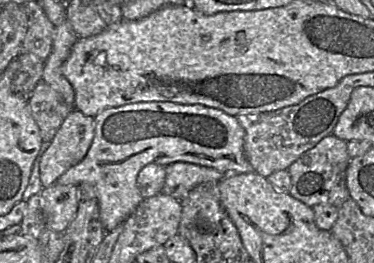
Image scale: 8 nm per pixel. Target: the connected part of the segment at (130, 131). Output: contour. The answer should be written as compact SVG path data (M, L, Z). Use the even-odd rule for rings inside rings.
M138 102L102 110L95 117L95 135L82 161L62 174L56 181L61 185L90 184L96 193L99 217L104 228L111 231L123 224L144 200L137 185L139 172L148 164L167 166L186 162L218 170L226 175L253 173L254 168L244 156L244 130L235 116L200 104L184 105L173 102Z

